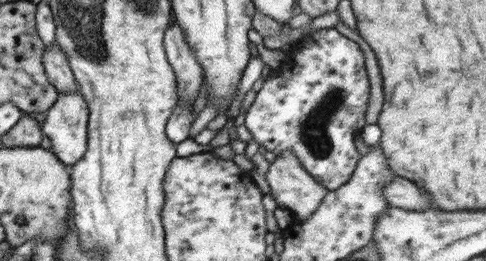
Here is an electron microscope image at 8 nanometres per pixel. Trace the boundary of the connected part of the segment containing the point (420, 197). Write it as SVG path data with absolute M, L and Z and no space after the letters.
M398 176L383 188L383 197L390 206L408 211L425 211L433 206L428 193L423 193L423 189L409 179Z

